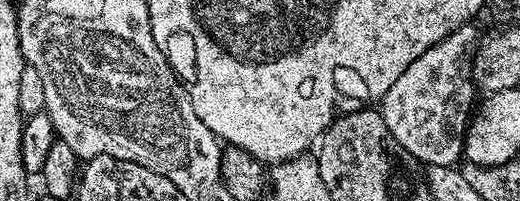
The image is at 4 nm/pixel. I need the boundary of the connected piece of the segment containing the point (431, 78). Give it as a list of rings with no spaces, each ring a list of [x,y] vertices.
[[[468,24],[457,28],[448,38],[417,56],[381,99],[381,113],[389,132],[424,167],[453,166],[464,157],[464,138],[477,102],[477,87],[470,75],[471,55],[481,34],[473,27]]]

